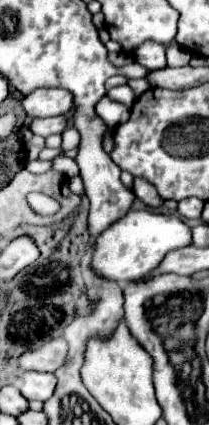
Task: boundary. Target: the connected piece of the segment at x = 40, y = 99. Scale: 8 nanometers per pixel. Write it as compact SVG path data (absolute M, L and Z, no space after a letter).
M37 89L23 99L23 109L31 117L65 115L73 107L73 93L67 89Z

